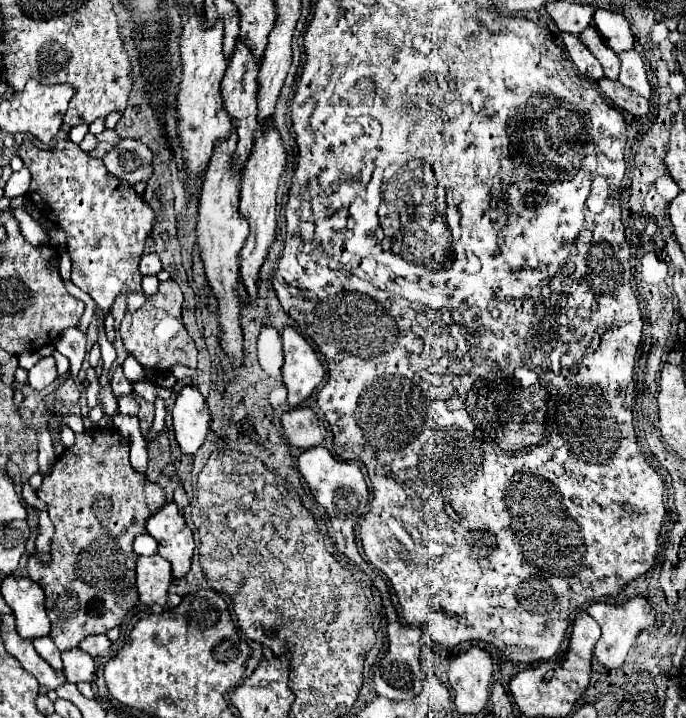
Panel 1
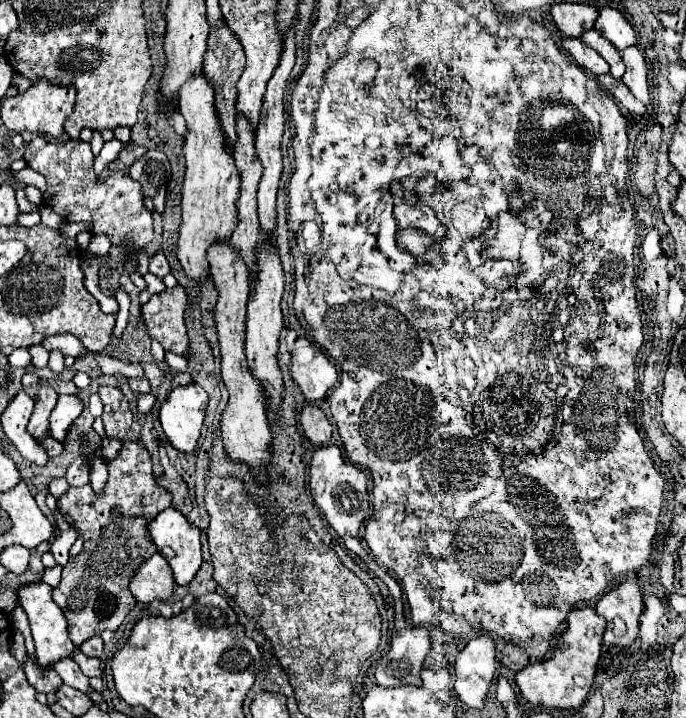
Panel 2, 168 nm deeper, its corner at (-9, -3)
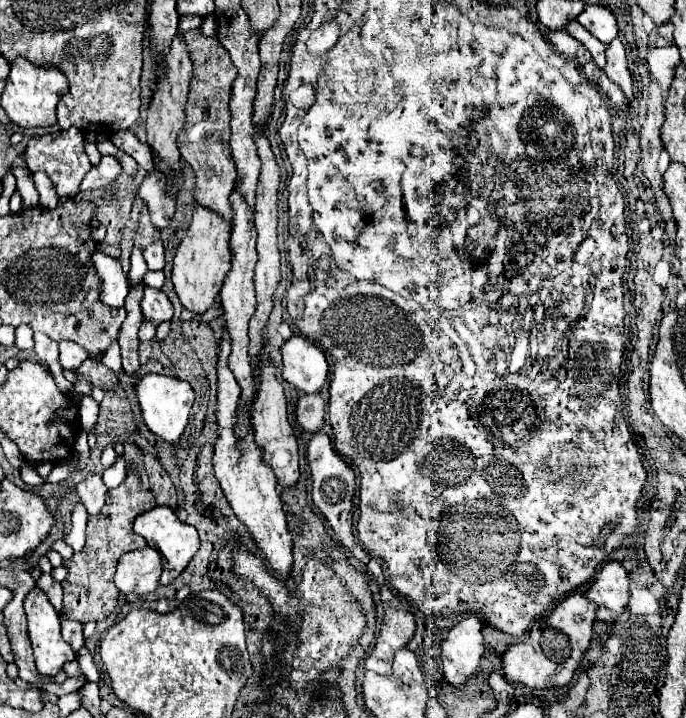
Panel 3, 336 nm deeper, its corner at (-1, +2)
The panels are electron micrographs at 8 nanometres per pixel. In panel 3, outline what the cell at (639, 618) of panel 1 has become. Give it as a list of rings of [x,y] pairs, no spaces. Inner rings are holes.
[[[609,561],[597,575],[597,581],[585,591],[585,597],[597,603],[597,617],[617,617],[629,603],[629,575],[619,561]]]

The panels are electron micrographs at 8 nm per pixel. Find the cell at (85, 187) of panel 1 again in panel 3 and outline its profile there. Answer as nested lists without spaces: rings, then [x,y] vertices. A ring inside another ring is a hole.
[[[67,129],[67,131],[53,133],[53,135],[35,137],[29,141],[23,157],[25,157],[29,171],[33,171],[33,173],[43,171],[49,175],[49,179],[53,181],[61,199],[71,197],[79,191],[79,185],[89,169],[89,159],[87,159],[87,153],[83,149],[83,133],[79,129]]]

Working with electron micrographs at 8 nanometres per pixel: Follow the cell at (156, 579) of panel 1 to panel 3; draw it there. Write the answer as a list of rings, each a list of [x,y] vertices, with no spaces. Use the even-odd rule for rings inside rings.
[[[145,547],[141,551],[127,551],[119,559],[115,585],[121,593],[151,593],[159,585],[161,569],[161,555],[155,549]]]

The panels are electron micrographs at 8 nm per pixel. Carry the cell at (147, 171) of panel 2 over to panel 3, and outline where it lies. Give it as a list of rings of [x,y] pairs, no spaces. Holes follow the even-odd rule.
[[[155,169],[153,173],[147,175],[147,179],[141,183],[141,187],[137,191],[139,197],[149,207],[151,223],[159,231],[167,229],[175,215],[175,201],[169,195],[165,195],[165,185],[167,185],[167,179],[163,179],[163,175],[159,175],[159,171]]]

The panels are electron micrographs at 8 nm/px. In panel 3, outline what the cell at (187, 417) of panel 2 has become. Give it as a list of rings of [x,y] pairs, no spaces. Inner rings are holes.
[[[147,373],[145,377],[141,377],[135,385],[135,395],[141,407],[141,415],[143,415],[143,423],[147,425],[149,431],[153,431],[155,435],[159,435],[161,439],[175,443],[179,441],[187,419],[189,419],[189,409],[193,405],[193,389],[187,381],[181,381],[177,377],[167,377],[167,375],[157,375],[157,373]]]

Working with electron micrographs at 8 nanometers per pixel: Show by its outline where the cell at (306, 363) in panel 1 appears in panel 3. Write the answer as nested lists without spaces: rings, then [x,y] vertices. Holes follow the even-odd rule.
[[[293,335],[281,345],[281,377],[301,393],[317,393],[329,373],[323,351],[307,337]]]

